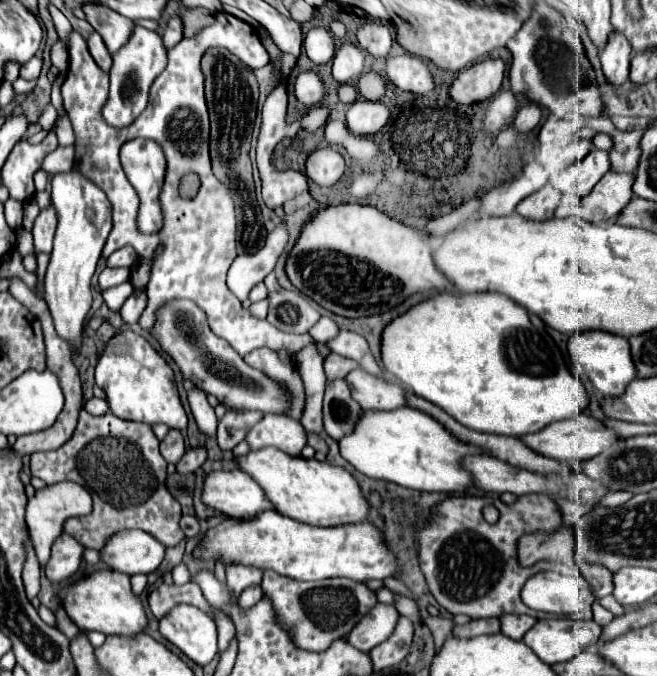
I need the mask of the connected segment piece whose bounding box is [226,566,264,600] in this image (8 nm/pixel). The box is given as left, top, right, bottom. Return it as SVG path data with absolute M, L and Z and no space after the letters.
M228 566L226 568L226 578L232 590L232 598L236 600L240 596L240 592L248 586L260 584L262 582L262 570L258 568L246 568L246 566Z

